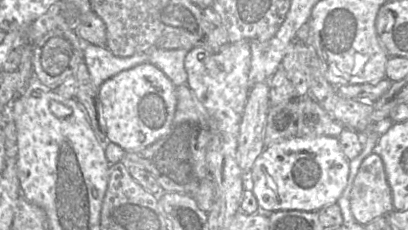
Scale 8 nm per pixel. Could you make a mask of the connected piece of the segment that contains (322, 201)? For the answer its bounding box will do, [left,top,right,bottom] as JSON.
[249,137,349,212]

